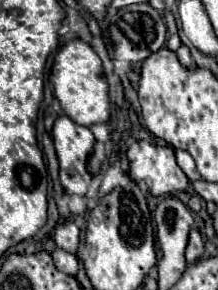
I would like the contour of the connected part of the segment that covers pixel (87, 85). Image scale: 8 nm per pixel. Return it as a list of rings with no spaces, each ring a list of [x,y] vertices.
[[[71,39],[67,45],[63,45],[63,49],[55,55],[49,79],[55,87],[55,97],[59,99],[63,113],[71,117],[75,123],[91,127],[93,123],[105,123],[109,119],[107,79],[103,77],[101,59],[89,43],[81,39]]]

